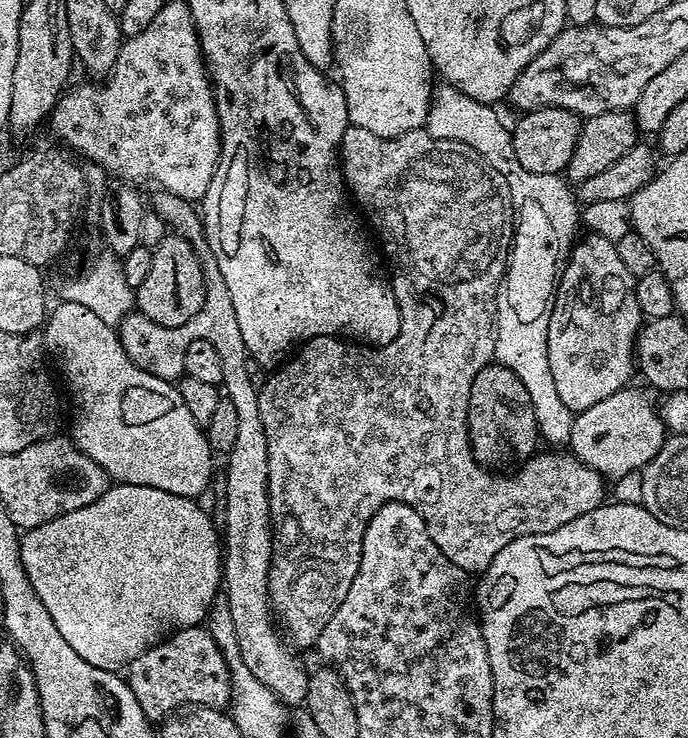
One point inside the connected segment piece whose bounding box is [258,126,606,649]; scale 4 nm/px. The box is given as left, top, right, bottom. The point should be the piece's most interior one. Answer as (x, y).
(350, 428)

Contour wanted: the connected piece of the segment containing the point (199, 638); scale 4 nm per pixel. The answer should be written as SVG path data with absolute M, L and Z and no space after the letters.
M197 626L173 632L167 640L155 644L128 665L128 685L149 722L163 722L177 710L189 706L221 710L229 707L232 699L232 675L228 673L228 663L220 648L220 640L212 637L206 629L207 627Z

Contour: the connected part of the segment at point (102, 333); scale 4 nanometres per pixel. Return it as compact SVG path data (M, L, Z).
M61 299L56 309L47 313L46 319L42 325L42 339L47 355L60 363L60 372L68 379L68 388L72 391L72 433L70 439L78 450L82 450L102 470L106 470L113 481L122 484L133 484L134 486L154 486L158 490L166 490L166 494L178 494L179 496L191 496L200 498L200 495L208 488L208 483L212 480L212 459L214 453L212 447L208 444L208 437L205 429L190 415L190 409L187 408L186 402L182 402L182 394L179 387L173 381L163 380L130 362L126 350L122 346L117 329L97 317L88 307L79 305L78 302L72 302Z

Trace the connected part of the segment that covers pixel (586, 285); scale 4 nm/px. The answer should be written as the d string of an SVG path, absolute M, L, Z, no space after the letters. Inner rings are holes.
M591 234L585 237L573 247L560 273L560 282L550 304L546 334L550 375L554 377L558 398L562 398L574 414L602 402L602 398L610 398L610 394L622 390L631 381L628 379L632 372L634 376L636 338L642 327L642 313L636 297L637 277L626 270L613 241Z

